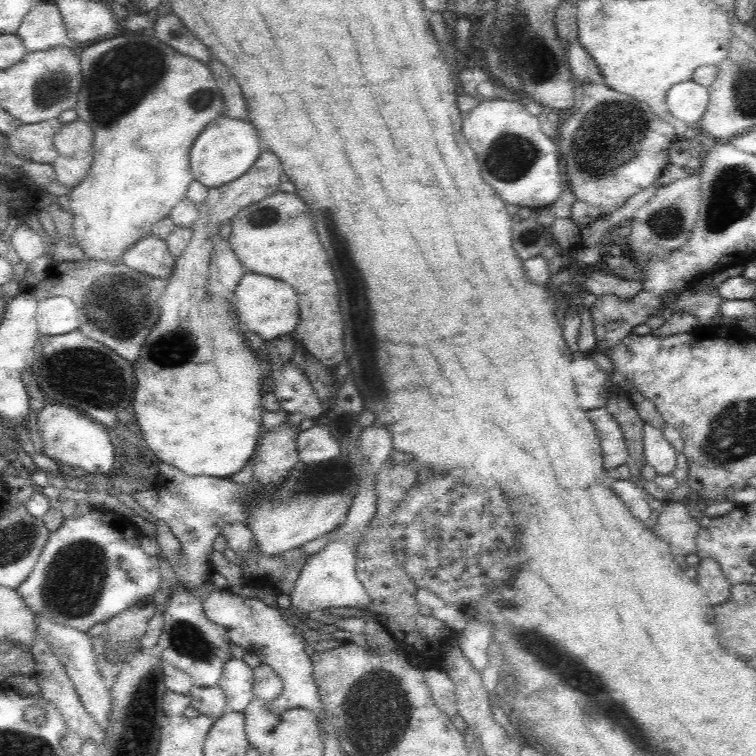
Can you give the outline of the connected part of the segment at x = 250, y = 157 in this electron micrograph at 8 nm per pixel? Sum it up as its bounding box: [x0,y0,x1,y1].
[189,116,263,188]

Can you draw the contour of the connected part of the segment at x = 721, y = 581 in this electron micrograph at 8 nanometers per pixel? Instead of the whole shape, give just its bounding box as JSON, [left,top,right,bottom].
[696,557,733,606]

